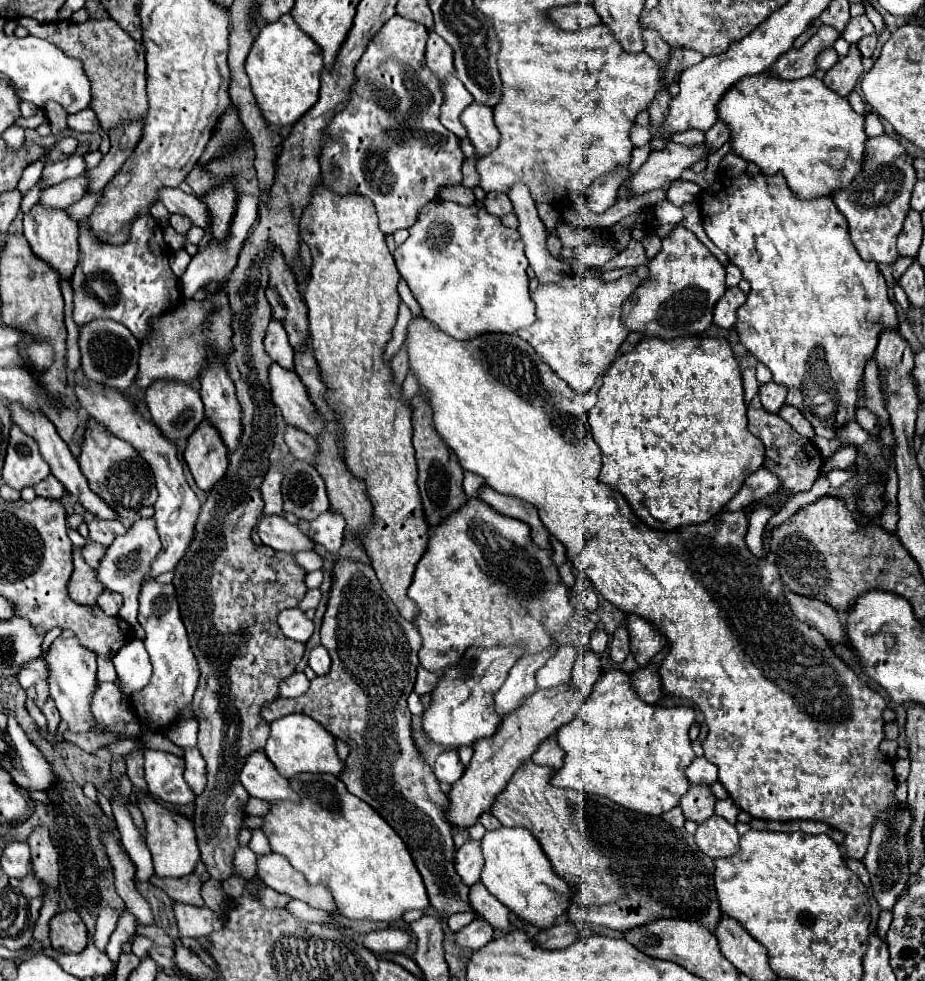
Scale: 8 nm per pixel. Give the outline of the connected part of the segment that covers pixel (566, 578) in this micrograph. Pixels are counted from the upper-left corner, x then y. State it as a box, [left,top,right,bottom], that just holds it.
[559,561,575,589]

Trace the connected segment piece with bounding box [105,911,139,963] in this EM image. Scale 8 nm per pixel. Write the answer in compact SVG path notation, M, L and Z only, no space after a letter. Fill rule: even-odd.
M123 911L123 915L119 917L119 923L115 927L115 933L109 937L109 943L105 947L105 953L109 955L111 961L115 961L115 963L119 961L121 947L123 947L123 943L127 943L127 941L133 939L133 935L137 931L137 925L139 925L137 917L131 915L129 911Z

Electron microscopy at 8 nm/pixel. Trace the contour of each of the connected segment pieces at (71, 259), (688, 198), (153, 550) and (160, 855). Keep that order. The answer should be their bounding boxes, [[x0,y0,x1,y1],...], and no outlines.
[[23,205,79,281],[667,179,702,207],[97,517,161,625],[137,793,199,877]]

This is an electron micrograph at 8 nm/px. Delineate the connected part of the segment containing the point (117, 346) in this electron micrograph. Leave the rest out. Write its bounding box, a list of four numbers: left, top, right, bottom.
[79,319,139,391]

